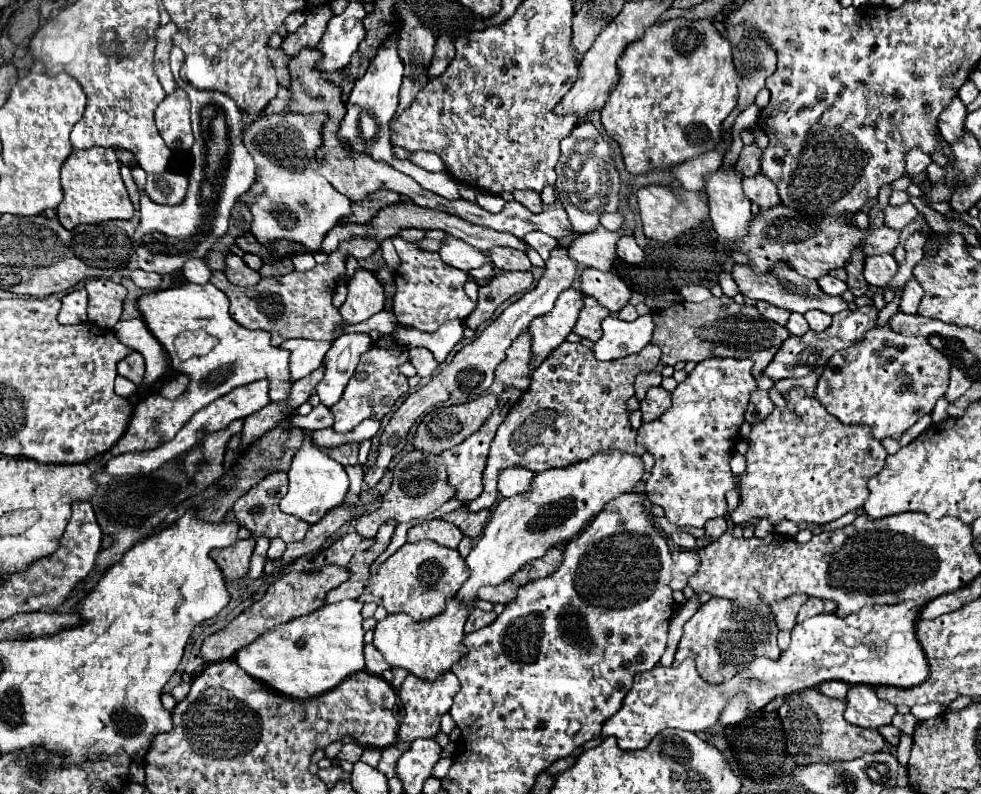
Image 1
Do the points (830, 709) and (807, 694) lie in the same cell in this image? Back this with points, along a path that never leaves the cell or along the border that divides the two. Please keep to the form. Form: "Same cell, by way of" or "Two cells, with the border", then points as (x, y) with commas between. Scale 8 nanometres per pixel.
Same cell, by way of (817, 707)

